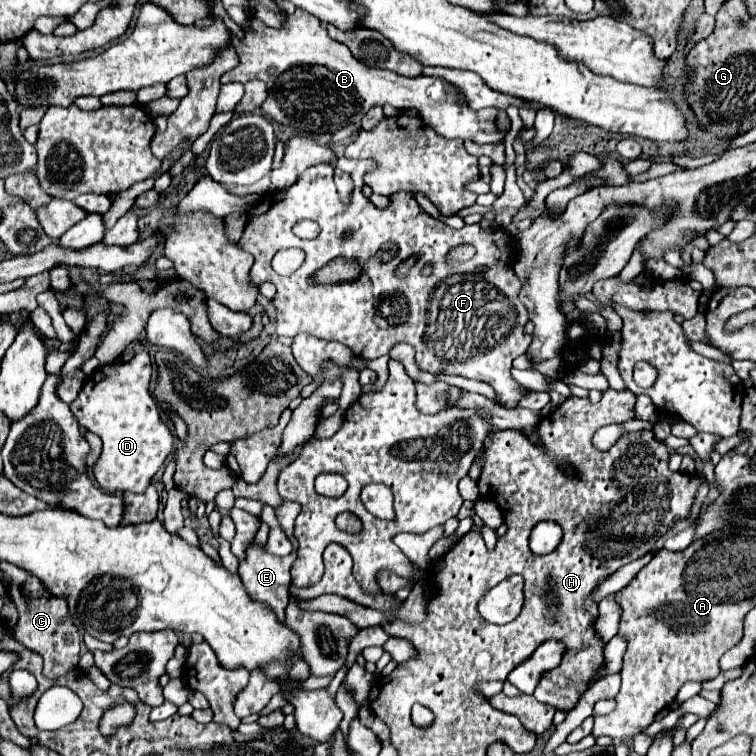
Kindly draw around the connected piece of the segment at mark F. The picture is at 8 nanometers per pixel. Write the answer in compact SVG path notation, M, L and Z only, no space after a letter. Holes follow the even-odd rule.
M339 153L335 167L329 163L309 167L289 189L277 191L273 197L267 195L249 213L249 225L239 245L255 257L249 275L251 283L261 285L263 281L271 281L277 287L273 297L273 305L279 311L273 319L277 335L313 333L321 339L341 341L363 359L377 359L387 355L395 343L409 341L415 345L417 365L423 371L483 381L495 389L497 405L507 409L517 407L529 389L513 379L511 361L525 353L533 341L523 331L529 321L529 311L519 301L523 281L511 269L517 257L517 239L503 229L483 229L479 223L451 229L425 213L408 192L392 194L389 205L379 209L361 193L363 177L371 167L371 161L355 161ZM335 171L353 177L349 203L339 199L333 183ZM305 217L321 225L321 235L311 241L297 239L291 231L293 223ZM347 227L355 229L355 235L349 239L343 237ZM457 245L473 245L475 255L467 263L447 265L447 253ZM281 247L301 247L305 251L303 267L291 277L281 277L271 269L271 259ZM411 255L419 255L419 259L407 279L401 281L395 277L395 269ZM335 257L359 259L363 275L355 281L335 285L311 281L313 273ZM489 259L493 261L489 263ZM429 263L435 263L437 271L431 277L423 277L421 269ZM389 327L397 329L397 333L391 337L379 335L385 329L389 333Z

